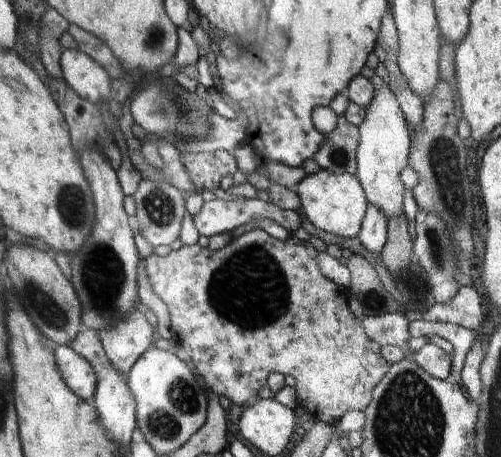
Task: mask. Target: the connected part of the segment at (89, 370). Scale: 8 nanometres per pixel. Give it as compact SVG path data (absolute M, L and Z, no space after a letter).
M55 346L56 363L69 389L85 401L93 401L96 395L96 371L84 356L70 346Z

